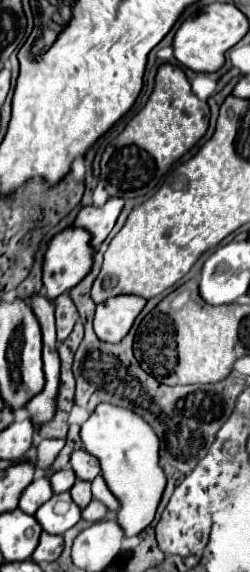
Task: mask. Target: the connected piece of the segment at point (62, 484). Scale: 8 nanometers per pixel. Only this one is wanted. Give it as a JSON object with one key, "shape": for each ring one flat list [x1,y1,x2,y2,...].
{"shape":[[62,469,50,475,50,483,54,493,64,493,64,491,70,491,70,487,76,483,76,475,72,469]]}

